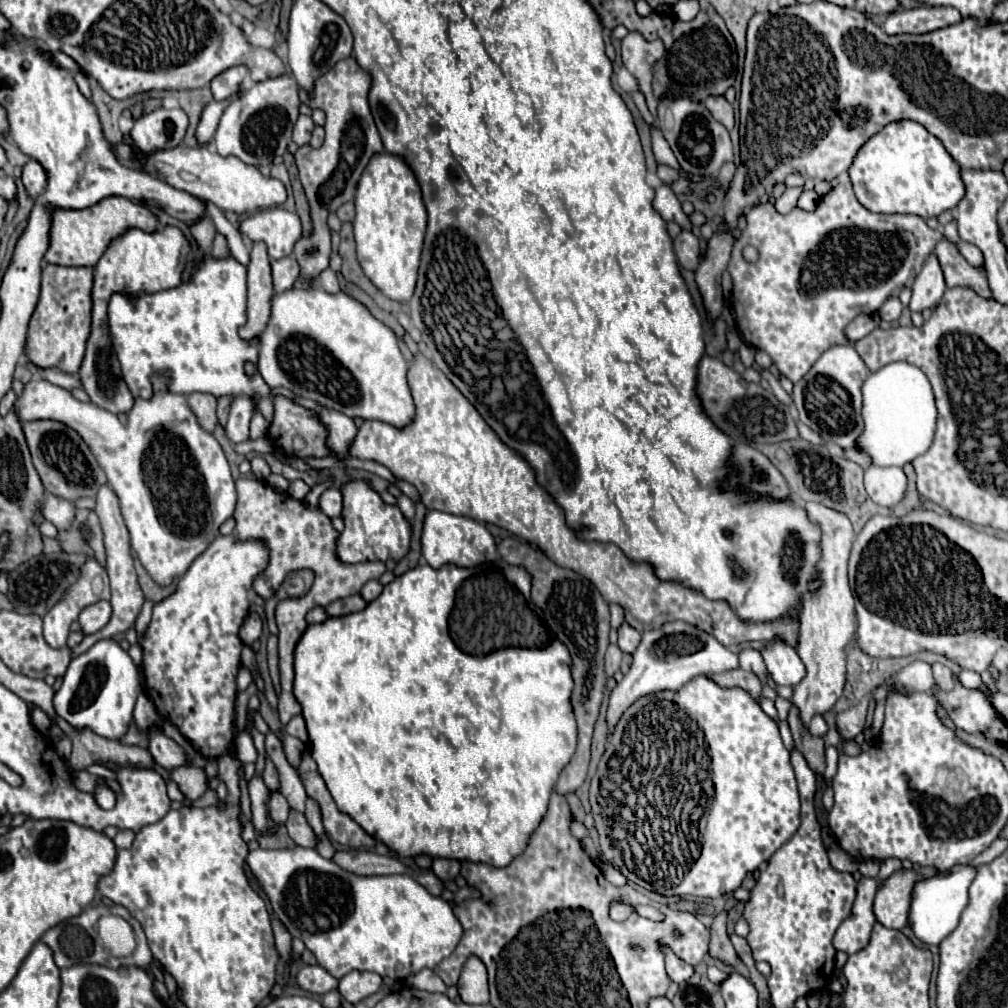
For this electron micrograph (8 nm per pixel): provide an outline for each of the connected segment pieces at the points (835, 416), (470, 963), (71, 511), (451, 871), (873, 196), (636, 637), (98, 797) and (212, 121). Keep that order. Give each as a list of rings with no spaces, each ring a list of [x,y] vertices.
[[[854,345],[830,347],[820,355],[812,369],[794,383],[792,399],[798,411],[798,419],[812,431],[820,433],[822,439],[840,445],[842,449],[860,451],[858,439],[864,431],[862,419],[862,383],[868,379],[870,371],[856,353]]]
[[[470,957],[466,961],[458,981],[458,995],[464,1003],[476,1003],[476,1005],[490,1003],[486,967],[482,965],[482,961],[478,961],[478,957]]]
[[[46,493],[42,515],[48,521],[52,521],[58,527],[58,531],[64,531],[64,529],[70,529],[74,523],[76,505],[68,499],[60,499],[60,497],[54,497],[52,493]]]
[[[434,859],[432,871],[440,881],[454,881],[460,871],[460,863],[454,859]]]
[[[892,121],[880,133],[872,135],[856,153],[848,169],[858,201],[872,213],[914,213],[922,219],[938,217],[942,211],[954,209],[964,197],[958,163],[948,155],[944,145],[916,121]]]
[[[622,623],[622,627],[618,629],[618,647],[624,651],[624,653],[634,653],[638,643],[640,643],[640,633],[636,629],[632,629],[630,625]]]
[[[106,783],[96,785],[92,795],[94,795],[94,801],[98,803],[98,807],[102,807],[102,809],[112,809],[116,805],[116,793]]]
[[[230,99],[210,101],[210,103],[204,107],[204,111],[202,111],[202,115],[200,115],[200,123],[198,123],[198,127],[196,127],[196,141],[198,141],[198,145],[204,147],[204,145],[212,143],[212,137],[214,137],[214,133],[216,133],[218,121],[220,121],[224,109],[228,107],[228,103],[230,103]]]

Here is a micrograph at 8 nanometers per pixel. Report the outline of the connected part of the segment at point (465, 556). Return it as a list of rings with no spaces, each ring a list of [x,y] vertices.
[[[430,511],[426,515],[422,531],[422,555],[432,569],[440,569],[442,565],[448,563],[456,567],[476,567],[482,563],[496,561],[496,543],[488,533],[488,529],[474,519]]]

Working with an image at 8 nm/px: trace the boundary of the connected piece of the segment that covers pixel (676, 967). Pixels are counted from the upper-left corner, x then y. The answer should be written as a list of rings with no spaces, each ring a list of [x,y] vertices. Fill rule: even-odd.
[[[662,945],[661,949],[663,953],[666,953],[666,973],[668,973],[668,977],[672,981],[684,983],[684,981],[688,981],[694,975],[694,967],[692,965],[686,965],[678,957],[674,957],[674,953],[667,953],[671,951],[667,945]]]

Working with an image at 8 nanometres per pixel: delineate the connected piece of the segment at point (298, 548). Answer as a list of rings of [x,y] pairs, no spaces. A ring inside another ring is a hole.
[[[238,479],[236,481],[236,493],[238,493],[238,503],[234,509],[234,533],[238,541],[264,541],[264,545],[270,551],[268,567],[256,575],[254,579],[254,591],[268,599],[278,591],[278,585],[282,585],[286,573],[298,571],[298,569],[310,569],[314,571],[314,585],[310,591],[302,597],[290,597],[282,599],[276,607],[276,625],[278,625],[278,649],[280,649],[280,721],[286,725],[294,715],[300,713],[300,705],[292,695],[292,681],[294,681],[294,669],[292,669],[292,651],[306,629],[306,611],[312,609],[314,605],[326,607],[330,601],[348,597],[354,593],[360,593],[362,585],[366,581],[380,579],[382,573],[386,571],[386,565],[382,561],[374,563],[358,563],[358,565],[342,565],[334,557],[334,541],[338,537],[338,531],[332,527],[330,519],[320,511],[320,509],[310,509],[304,501],[298,501],[290,497],[288,493],[276,491],[272,485],[259,479]]]

